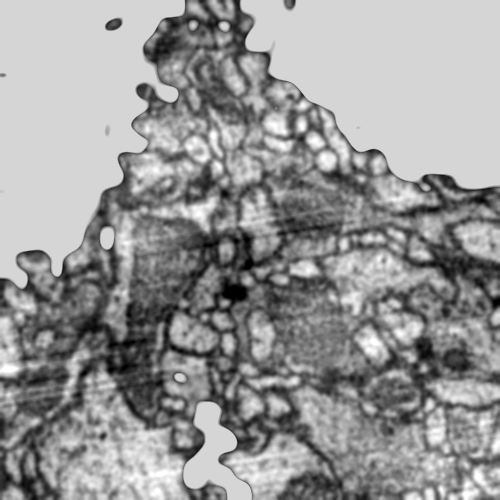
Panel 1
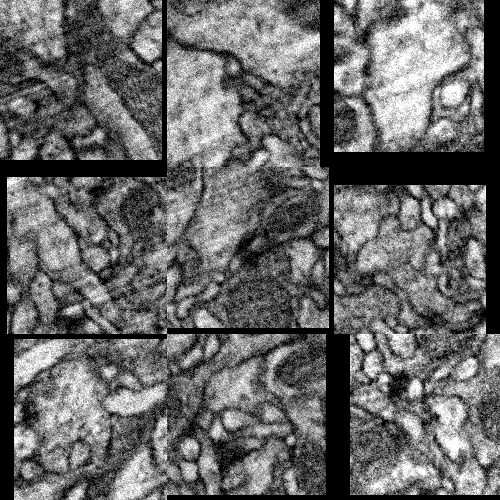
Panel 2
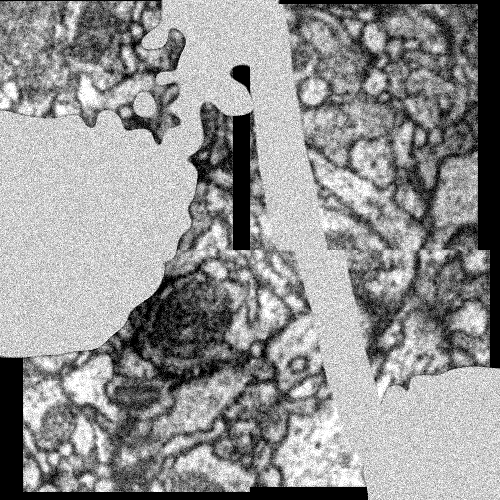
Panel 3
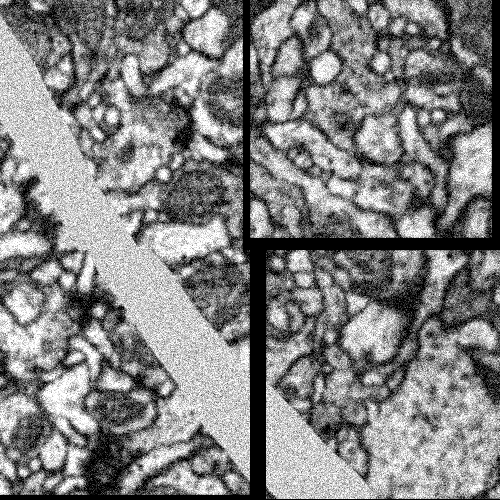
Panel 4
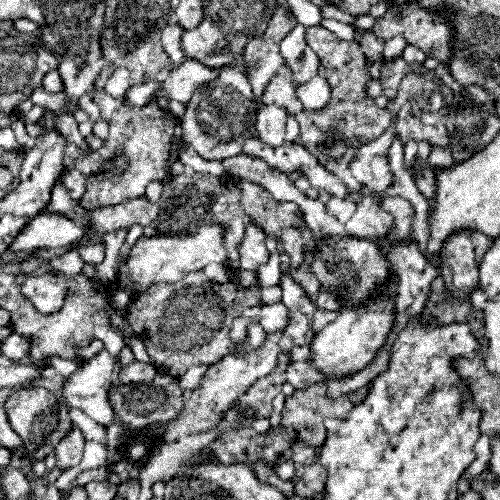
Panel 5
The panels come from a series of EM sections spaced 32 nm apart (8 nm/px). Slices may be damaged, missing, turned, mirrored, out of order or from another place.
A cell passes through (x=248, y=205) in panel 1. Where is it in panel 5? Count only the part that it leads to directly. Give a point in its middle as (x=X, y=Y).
(x=253, y=249)

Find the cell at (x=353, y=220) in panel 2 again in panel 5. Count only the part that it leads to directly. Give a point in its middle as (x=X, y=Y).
(x=371, y=169)

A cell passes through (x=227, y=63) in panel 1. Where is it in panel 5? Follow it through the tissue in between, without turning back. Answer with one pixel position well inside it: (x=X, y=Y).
(x=280, y=91)

